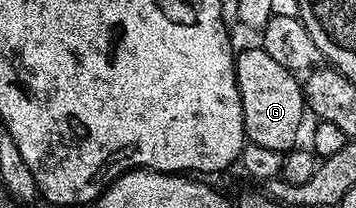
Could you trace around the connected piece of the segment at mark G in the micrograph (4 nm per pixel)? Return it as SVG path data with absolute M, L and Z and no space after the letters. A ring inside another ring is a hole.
M261 47L244 49L241 53L239 50L235 58L236 82L242 99L245 138L258 147L291 150L297 144L296 136L300 133L304 113L306 117L304 90L297 74L282 67Z

